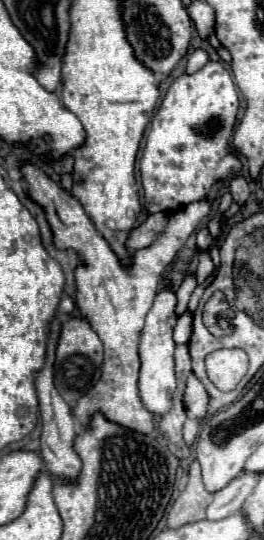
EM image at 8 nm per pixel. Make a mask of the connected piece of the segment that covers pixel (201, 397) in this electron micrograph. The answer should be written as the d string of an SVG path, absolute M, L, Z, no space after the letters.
M189 375L187 389L183 395L183 405L189 417L205 417L207 415L207 391L195 375Z

